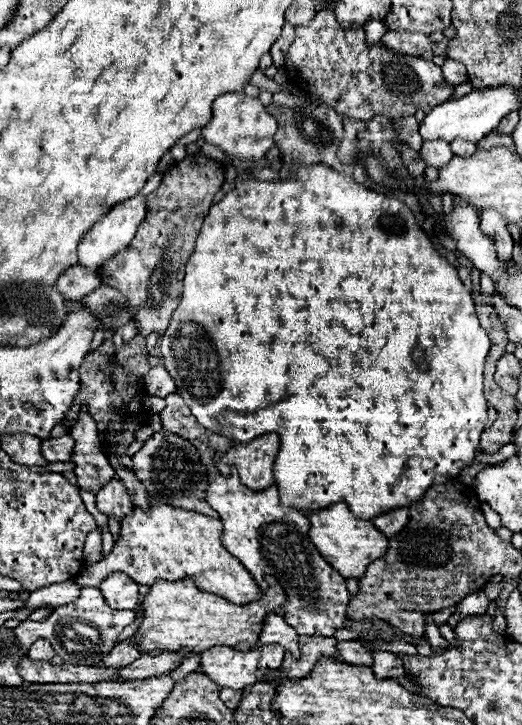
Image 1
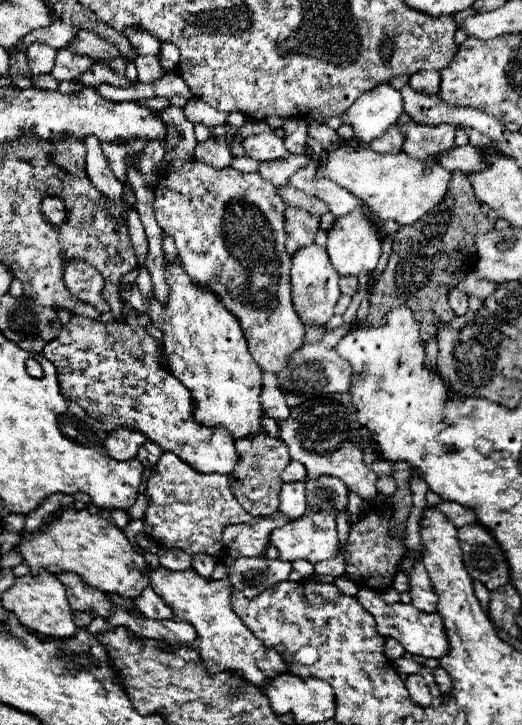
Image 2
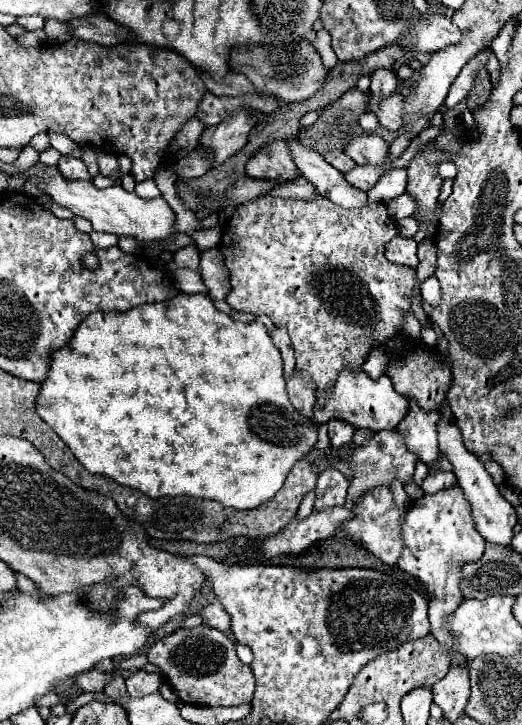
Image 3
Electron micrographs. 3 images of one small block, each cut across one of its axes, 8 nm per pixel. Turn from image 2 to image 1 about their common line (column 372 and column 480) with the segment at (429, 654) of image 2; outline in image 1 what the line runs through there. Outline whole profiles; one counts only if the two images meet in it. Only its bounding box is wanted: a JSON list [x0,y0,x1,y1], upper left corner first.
[448,592,490,630]

